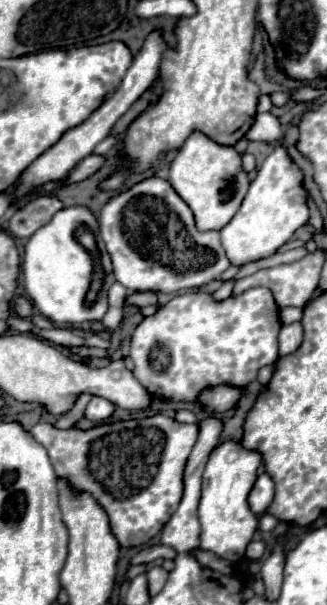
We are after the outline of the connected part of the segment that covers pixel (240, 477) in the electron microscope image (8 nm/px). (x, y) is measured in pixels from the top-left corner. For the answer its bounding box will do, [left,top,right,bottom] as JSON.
[198,440,262,560]

